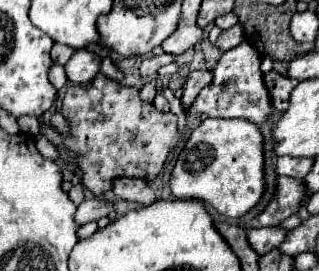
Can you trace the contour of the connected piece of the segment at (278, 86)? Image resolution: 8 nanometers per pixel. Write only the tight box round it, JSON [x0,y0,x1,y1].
[265,71,297,113]

